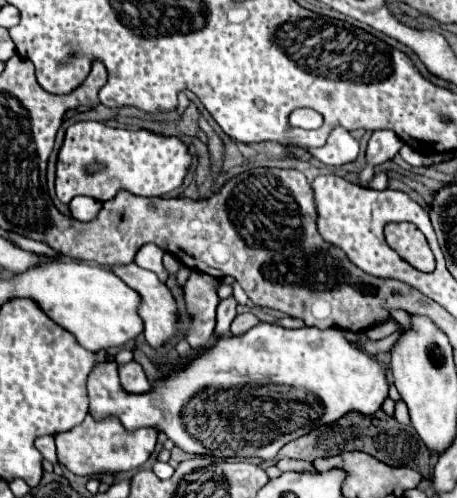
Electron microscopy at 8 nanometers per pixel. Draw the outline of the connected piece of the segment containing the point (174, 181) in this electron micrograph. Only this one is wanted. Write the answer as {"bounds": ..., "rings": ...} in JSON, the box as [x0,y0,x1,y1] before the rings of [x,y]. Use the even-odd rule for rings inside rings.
{"bounds":[55,121,193,204],"rings":[[[81,121],[69,126],[63,146],[57,156],[55,190],[63,204],[83,194],[101,202],[115,196],[117,190],[127,188],[137,196],[163,196],[183,184],[187,170],[193,162],[187,144],[175,136],[153,134],[149,130],[123,130],[111,128],[98,121]],[[101,164],[97,172],[89,172],[87,166]]]}

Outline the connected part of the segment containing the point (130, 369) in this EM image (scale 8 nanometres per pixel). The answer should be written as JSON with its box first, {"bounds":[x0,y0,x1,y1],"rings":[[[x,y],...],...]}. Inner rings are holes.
{"bounds":[119,360,151,394],"rings":[[[135,360],[125,364],[125,366],[119,366],[119,376],[121,376],[121,386],[127,392],[133,392],[133,394],[151,392],[151,384],[149,384],[149,380],[145,376],[145,370]]]}

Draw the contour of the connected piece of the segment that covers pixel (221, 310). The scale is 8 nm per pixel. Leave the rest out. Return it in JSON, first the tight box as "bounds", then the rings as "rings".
{"bounds":[215,296,237,336],"rings":[[[233,296],[219,302],[219,306],[217,306],[217,326],[215,326],[215,336],[227,336],[227,334],[229,334],[229,326],[231,326],[231,322],[233,322],[233,318],[237,316],[235,306],[237,306],[237,302],[235,302]]]}

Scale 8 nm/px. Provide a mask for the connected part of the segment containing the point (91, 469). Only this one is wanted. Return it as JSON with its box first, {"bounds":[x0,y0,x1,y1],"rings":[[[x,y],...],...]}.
{"bounds":[55,416,157,476],"rings":[[[87,416],[83,424],[75,426],[69,432],[55,434],[55,444],[57,444],[57,458],[63,466],[67,466],[71,472],[79,476],[95,476],[101,472],[127,472],[127,470],[137,470],[143,466],[157,442],[157,434],[151,428],[141,428],[133,434],[129,434],[119,420],[105,418],[105,420],[93,420]]]}

